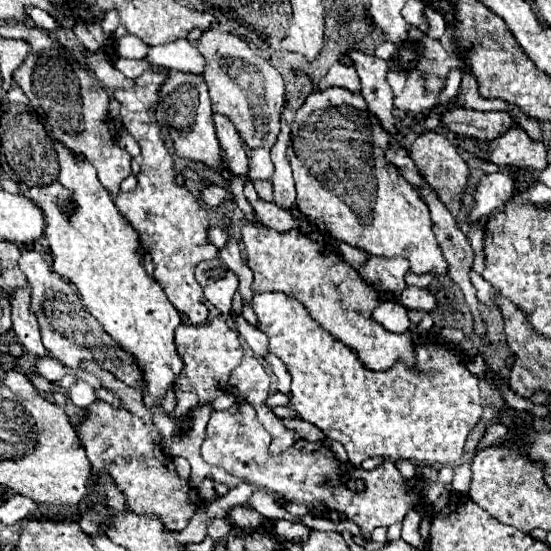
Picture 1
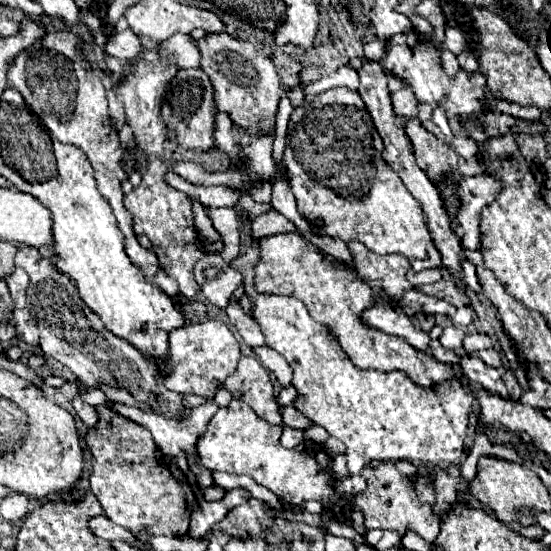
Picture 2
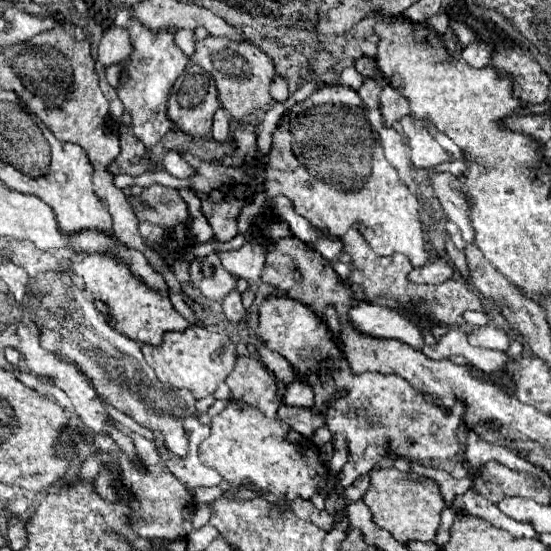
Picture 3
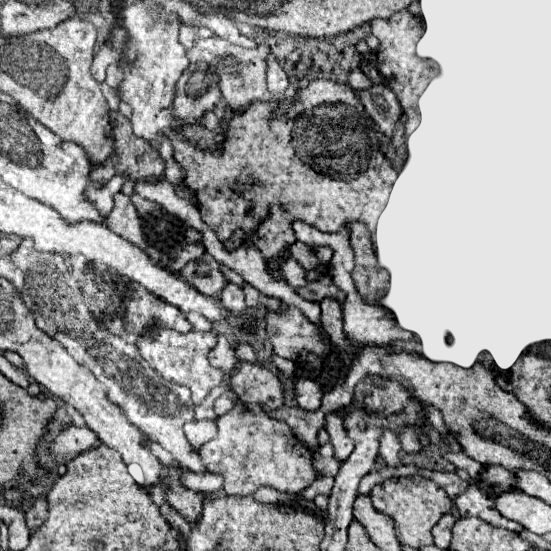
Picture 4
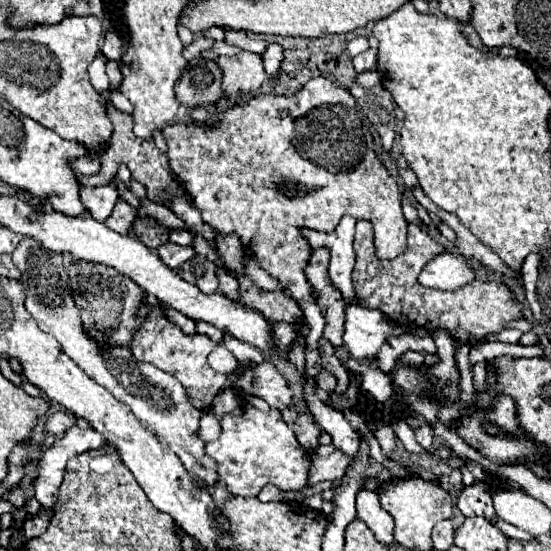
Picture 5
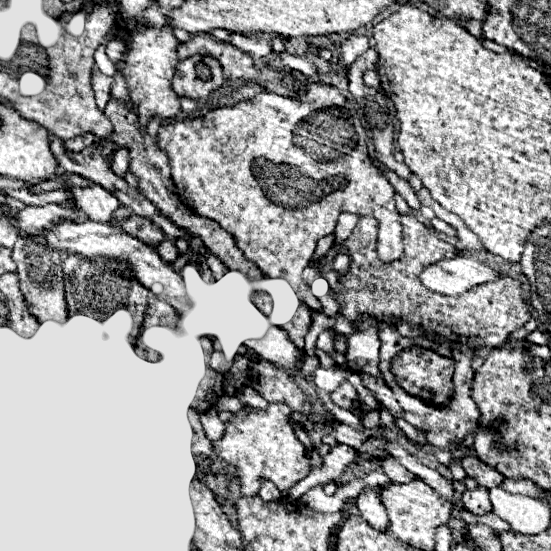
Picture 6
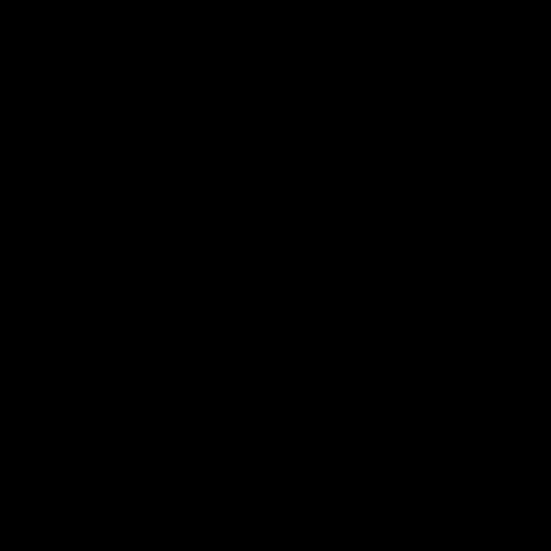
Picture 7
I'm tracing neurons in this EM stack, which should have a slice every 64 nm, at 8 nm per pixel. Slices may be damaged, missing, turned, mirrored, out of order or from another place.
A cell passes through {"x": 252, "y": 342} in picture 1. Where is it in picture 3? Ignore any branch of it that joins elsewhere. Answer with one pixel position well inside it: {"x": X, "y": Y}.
{"x": 232, "y": 306}

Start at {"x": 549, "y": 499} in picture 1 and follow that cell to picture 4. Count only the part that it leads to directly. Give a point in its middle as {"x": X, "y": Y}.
{"x": 495, "y": 480}

